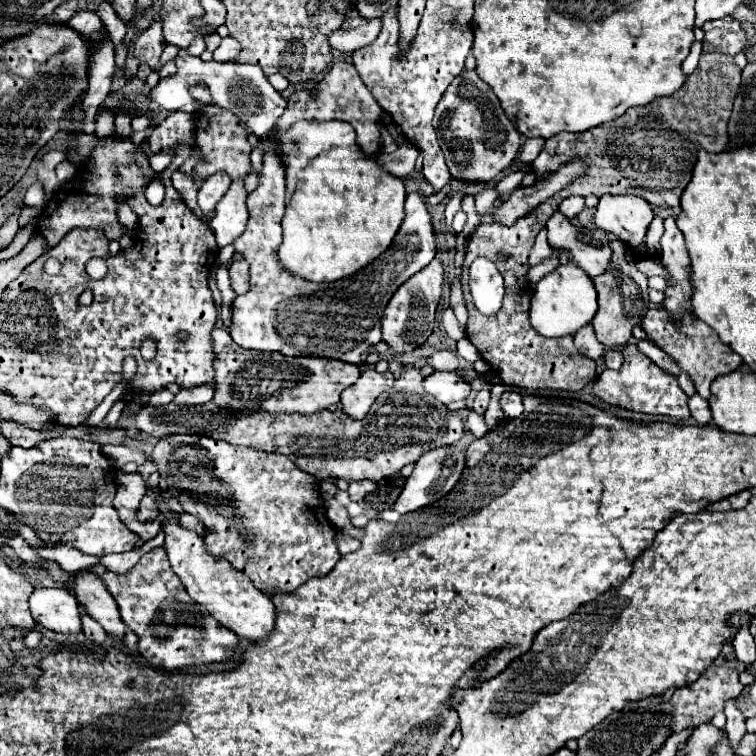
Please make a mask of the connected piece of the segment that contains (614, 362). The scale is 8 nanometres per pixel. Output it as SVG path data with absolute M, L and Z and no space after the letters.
M610 349L610 351L604 353L604 361L606 361L608 369L620 369L620 365L622 365L622 353L618 349Z

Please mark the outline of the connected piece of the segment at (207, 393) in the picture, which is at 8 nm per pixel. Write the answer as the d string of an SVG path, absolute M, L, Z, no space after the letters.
M214 383L192 387L192 389L180 389L174 395L174 403L176 405L200 405L200 403L208 403L212 395L214 395Z

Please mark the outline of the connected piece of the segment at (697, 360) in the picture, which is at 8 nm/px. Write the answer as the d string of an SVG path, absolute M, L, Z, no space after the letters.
M650 309L644 315L642 329L646 331L646 335L648 335L650 341L654 341L678 365L682 365L686 369L686 373L690 375L690 379L696 385L696 393L702 395L704 399L710 397L710 383L718 375L730 373L730 371L738 369L742 365L742 357L736 355L732 349L728 349L728 345L724 345L718 339L718 335L706 323L702 323L696 317L688 317L688 321L684 321L684 325L680 325L680 329L676 329L676 325L672 325L672 321L668 321L668 313L664 313L662 309Z

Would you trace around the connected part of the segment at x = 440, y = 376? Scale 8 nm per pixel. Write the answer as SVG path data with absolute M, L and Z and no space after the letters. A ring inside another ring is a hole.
M434 371L432 375L428 375L424 379L424 389L444 405L452 401L462 401L470 393L470 385L462 381L462 377L458 377L456 373L442 373L442 371Z

